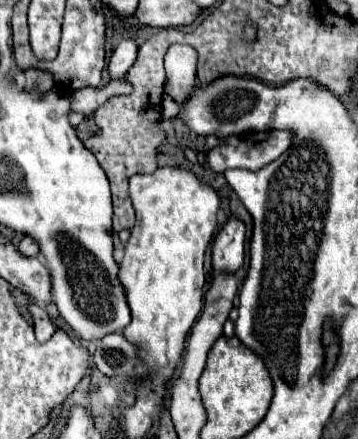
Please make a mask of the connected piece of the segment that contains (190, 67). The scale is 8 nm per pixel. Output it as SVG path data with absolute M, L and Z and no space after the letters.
M172 45L164 57L166 67L166 91L176 101L186 99L186 95L196 85L196 51L190 45Z

